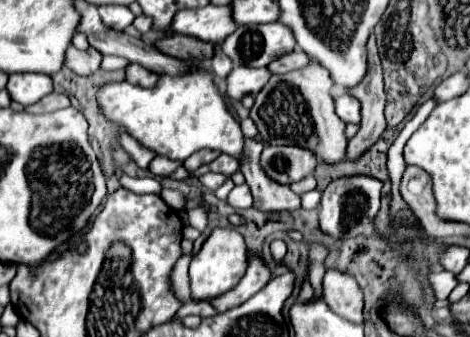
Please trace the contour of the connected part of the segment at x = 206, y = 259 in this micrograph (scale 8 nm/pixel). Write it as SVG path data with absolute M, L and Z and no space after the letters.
M215 229L189 265L191 299L209 301L209 299L215 299L215 297L231 291L243 279L247 267L249 267L247 245L245 245L241 233L237 229Z

